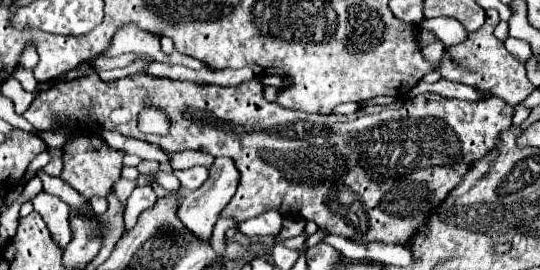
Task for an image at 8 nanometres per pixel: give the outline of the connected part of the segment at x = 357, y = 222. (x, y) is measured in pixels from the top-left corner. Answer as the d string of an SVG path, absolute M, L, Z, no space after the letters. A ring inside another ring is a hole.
M98 74L76 78L70 82L58 82L42 90L32 106L24 112L24 118L38 130L50 130L54 120L84 120L92 118L100 126L118 130L124 136L158 144L168 154L184 150L200 150L212 156L228 156L236 162L240 173L238 190L222 210L220 216L232 218L238 224L260 216L262 212L276 210L282 216L292 214L304 220L312 220L320 230L336 236L344 236L356 244L382 242L408 246L424 226L426 218L448 198L448 194L462 182L472 162L488 156L498 148L500 134L510 130L514 118L514 106L506 106L500 98L488 98L482 102L460 102L442 98L434 92L418 94L408 102L390 106L366 106L348 116L336 114L308 114L302 110L288 110L276 102L264 98L264 84L260 78L242 82L236 88L222 88L216 84L174 82L166 78L152 78L146 74L132 74L116 82L102 82ZM146 102L154 102L162 110L168 110L172 118L172 130L168 136L150 136L138 132L136 116Z

